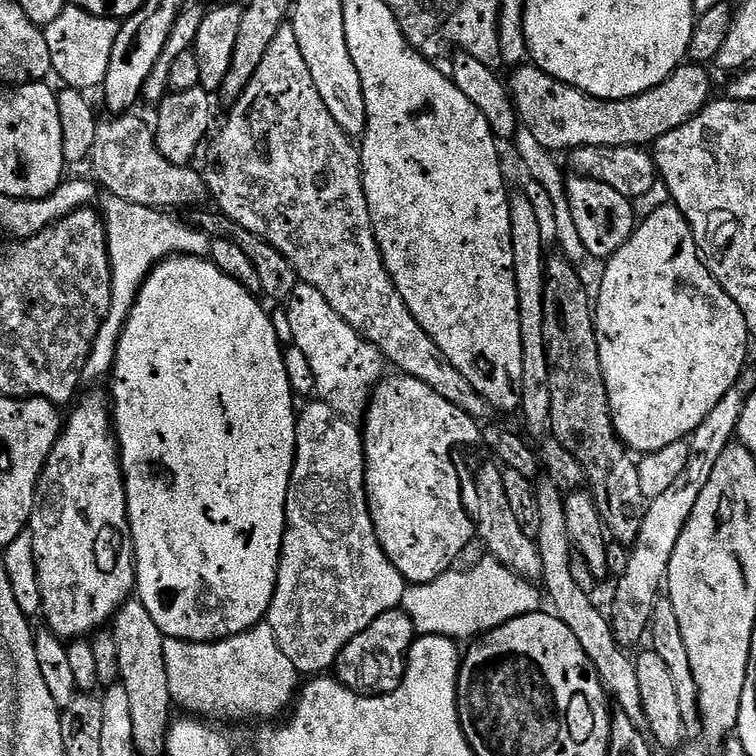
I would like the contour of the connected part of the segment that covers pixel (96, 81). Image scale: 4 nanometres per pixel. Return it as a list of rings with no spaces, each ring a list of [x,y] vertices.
[[[65,7],[62,14],[58,14],[58,18],[54,18],[54,22],[50,22],[43,29],[44,43],[50,50],[50,58],[52,59],[52,72],[60,75],[67,87],[77,90],[89,90],[88,88],[99,89],[106,78],[106,70],[110,70],[110,56],[114,50],[114,42],[120,33],[121,21],[116,18],[106,16],[95,16],[87,12],[85,8]]]

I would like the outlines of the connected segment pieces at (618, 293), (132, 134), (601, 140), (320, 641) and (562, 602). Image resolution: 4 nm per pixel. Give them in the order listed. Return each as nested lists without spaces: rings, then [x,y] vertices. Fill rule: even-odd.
[[[672,202],[643,217],[626,246],[607,261],[608,269],[600,284],[600,304],[598,300],[594,308],[596,345],[614,413],[614,428],[619,439],[637,448],[640,454],[687,441],[738,382],[749,363],[748,320],[727,288],[704,265],[688,219]]]
[[[116,114],[113,120],[101,119],[96,125],[96,141],[90,153],[90,161],[104,182],[109,193],[132,205],[155,210],[170,207],[192,206],[206,196],[206,182],[201,174],[186,168],[183,163],[172,163],[160,152],[150,124],[136,114]]]
[[[685,63],[680,65],[668,80],[664,80],[658,87],[648,92],[626,100],[598,100],[579,91],[571,84],[562,83],[547,74],[539,75],[536,89],[528,92],[528,128],[538,138],[538,142],[546,150],[559,152],[567,150],[572,152],[578,148],[594,146],[601,149],[622,147],[648,146],[655,143],[660,137],[670,133],[680,125],[685,124],[692,118],[704,111],[712,98],[712,82],[708,71],[703,65]]]
[[[315,402],[308,409],[299,413],[296,421],[296,454],[292,465],[292,482],[289,486],[288,496],[288,522],[284,534],[284,547],[280,552],[280,569],[277,574],[276,593],[272,604],[268,608],[266,623],[272,627],[278,638],[278,646],[294,662],[294,666],[301,674],[324,674],[335,665],[338,657],[344,652],[344,647],[354,639],[366,626],[373,624],[379,616],[399,609],[404,603],[406,581],[404,575],[397,570],[396,565],[388,558],[383,544],[376,531],[374,513],[370,507],[370,497],[366,491],[366,459],[364,455],[364,438],[359,427],[355,428],[349,417],[340,415],[326,403]]]
[[[544,478],[540,485],[535,485],[534,491],[535,500],[541,510],[539,528],[548,528],[548,524],[556,524],[556,528],[560,528],[560,536],[556,536],[556,540],[544,540],[544,547],[540,549],[540,553],[544,557],[542,576],[544,580],[548,579],[548,588],[552,591],[553,598],[556,599],[557,609],[555,608],[555,611],[576,633],[578,642],[587,652],[589,660],[592,661],[599,679],[602,681],[603,687],[610,693],[611,699],[613,696],[616,700],[629,700],[635,706],[639,705],[641,699],[636,665],[631,659],[628,661],[624,657],[627,655],[618,647],[611,631],[600,632],[604,628],[604,620],[600,617],[599,610],[592,605],[592,596],[588,593],[594,586],[594,580],[589,575],[587,562],[578,551],[574,550],[572,537],[564,540],[567,514],[560,516],[560,506],[565,503],[565,497],[556,500],[556,487],[552,488],[553,484],[554,482],[550,479]]]

